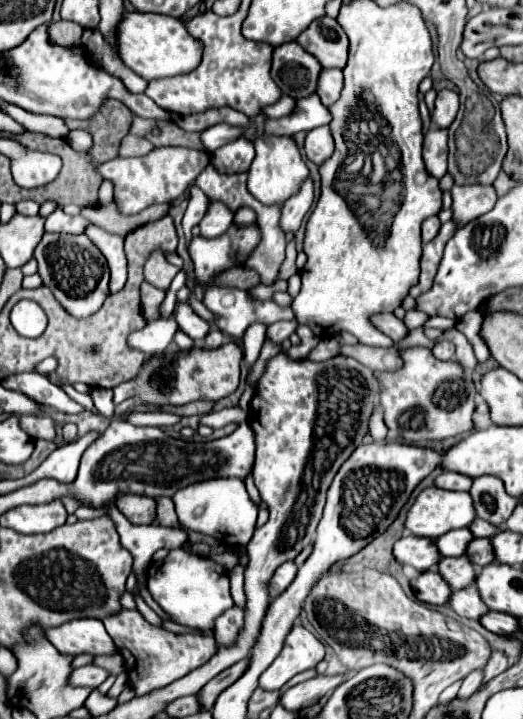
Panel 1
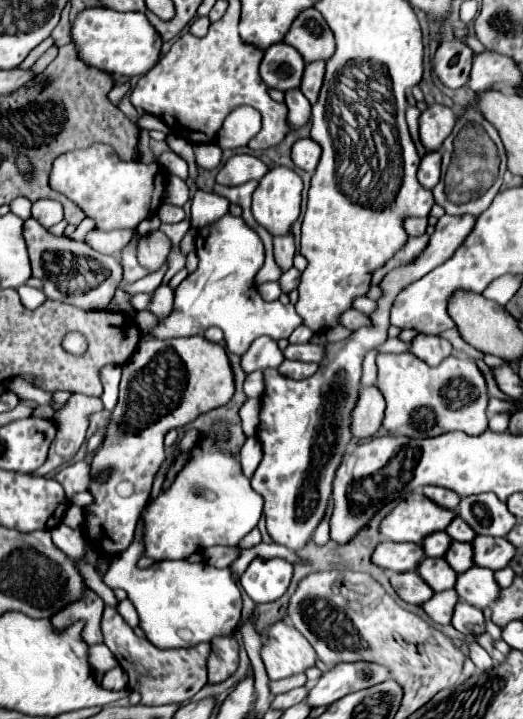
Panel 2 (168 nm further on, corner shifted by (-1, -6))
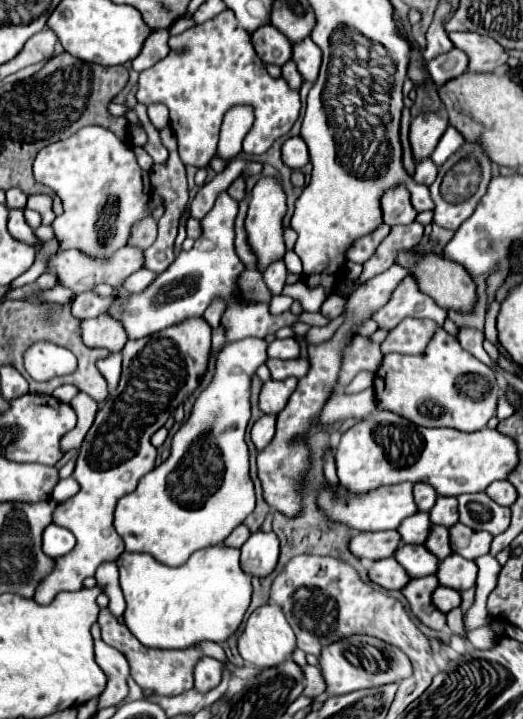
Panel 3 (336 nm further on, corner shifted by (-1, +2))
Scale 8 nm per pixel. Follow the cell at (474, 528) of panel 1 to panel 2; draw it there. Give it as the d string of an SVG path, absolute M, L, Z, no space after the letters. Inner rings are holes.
M459 516L449 524L447 534L449 534L453 540L457 540L457 542L471 542L471 540L477 536L477 534L473 532L473 528L471 528L467 522L463 522Z

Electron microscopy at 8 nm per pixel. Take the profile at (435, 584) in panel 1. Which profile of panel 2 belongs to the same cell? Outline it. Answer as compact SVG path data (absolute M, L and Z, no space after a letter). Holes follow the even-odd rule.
M417 572L393 574L391 576L391 584L397 590L397 594L409 604L421 606L427 600L431 600L431 596L433 596L431 588L427 588L427 584L423 584L423 578L417 576Z

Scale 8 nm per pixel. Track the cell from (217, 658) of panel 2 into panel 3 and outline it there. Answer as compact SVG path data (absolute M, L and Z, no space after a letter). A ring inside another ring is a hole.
M201 658L195 666L195 690L197 692L209 692L213 690L223 676L223 664L213 658Z

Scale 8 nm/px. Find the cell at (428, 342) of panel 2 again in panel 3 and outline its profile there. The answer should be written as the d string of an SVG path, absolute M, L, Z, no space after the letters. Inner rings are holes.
M419 318L401 320L397 328L391 330L387 338L381 342L381 352L383 354L391 354L391 352L421 354L435 330L437 330L437 324L433 320L419 320Z

